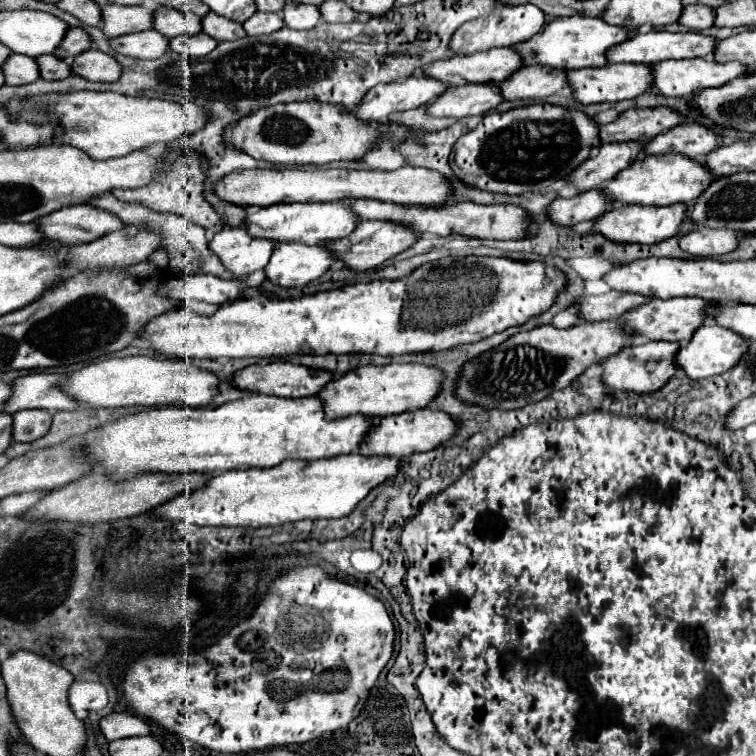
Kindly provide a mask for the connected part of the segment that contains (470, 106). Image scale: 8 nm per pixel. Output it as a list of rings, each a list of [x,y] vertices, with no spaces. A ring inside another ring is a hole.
[[[462,85],[448,89],[434,101],[426,103],[426,113],[432,117],[464,119],[470,115],[482,115],[496,105],[500,105],[496,85]]]

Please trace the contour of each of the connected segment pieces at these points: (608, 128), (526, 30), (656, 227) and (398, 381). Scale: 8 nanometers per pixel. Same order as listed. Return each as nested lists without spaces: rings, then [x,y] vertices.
[[[654,107],[654,109],[628,109],[618,115],[616,121],[600,125],[600,141],[602,143],[644,143],[648,137],[656,137],[658,133],[664,133],[682,121],[678,113],[666,107]]]
[[[530,3],[518,5],[518,7],[496,7],[496,11],[488,13],[486,17],[478,17],[472,21],[466,21],[462,27],[458,27],[450,39],[450,49],[456,55],[470,55],[478,51],[488,51],[492,47],[510,47],[516,41],[528,41],[528,37],[536,35],[544,27],[544,13]]]
[[[614,205],[612,209],[608,209],[608,213],[600,215],[594,221],[590,231],[600,233],[602,237],[606,237],[614,243],[654,245],[664,239],[676,237],[684,215],[686,215],[686,205],[668,205],[664,209],[640,209],[640,205]]]
[[[392,363],[386,367],[366,365],[348,371],[338,379],[332,379],[322,387],[322,391],[316,397],[324,405],[324,417],[330,421],[350,415],[380,419],[386,415],[396,415],[410,409],[426,407],[432,401],[432,397],[440,391],[440,383],[442,383],[442,371],[428,365],[418,365],[418,363],[408,363],[408,365]]]

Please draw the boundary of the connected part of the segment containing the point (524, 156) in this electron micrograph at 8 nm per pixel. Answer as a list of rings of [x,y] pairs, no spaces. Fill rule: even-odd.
[[[550,103],[492,113],[454,143],[452,161],[456,167],[452,169],[462,183],[482,191],[518,195],[538,183],[548,187],[572,173],[580,161],[588,159],[592,147],[600,147],[596,145],[596,129],[598,125],[582,111],[570,111]]]

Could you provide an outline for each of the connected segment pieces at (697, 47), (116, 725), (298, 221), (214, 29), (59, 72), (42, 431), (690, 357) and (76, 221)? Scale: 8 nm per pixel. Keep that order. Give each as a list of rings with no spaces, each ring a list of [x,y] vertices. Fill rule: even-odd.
[[[650,31],[650,33],[636,33],[634,37],[610,47],[606,51],[606,59],[610,63],[652,63],[652,61],[664,61],[666,59],[692,59],[706,57],[712,53],[716,41],[712,37],[700,35],[696,31],[686,33],[668,33],[668,31]]]
[[[110,713],[100,721],[100,731],[106,737],[106,741],[136,737],[136,735],[148,735],[150,727],[144,723],[142,717],[136,717],[134,713]]]
[[[340,201],[336,203],[280,203],[262,209],[248,211],[242,229],[246,229],[252,237],[268,239],[274,243],[304,243],[304,245],[322,245],[326,239],[344,237],[356,229],[360,217],[352,217],[348,209],[340,209]]]
[[[212,11],[202,17],[202,31],[210,37],[216,37],[216,41],[236,41],[240,37],[246,37],[240,23],[228,21],[226,17],[220,17]]]
[[[42,55],[42,57],[36,57],[36,63],[38,63],[38,69],[40,69],[40,77],[46,79],[46,81],[56,81],[56,79],[64,79],[64,77],[70,77],[70,65],[68,61],[62,61],[54,55]]]
[[[30,409],[30,411],[18,411],[12,415],[12,439],[20,443],[30,443],[40,437],[44,437],[52,423],[52,413],[42,409]]]
[[[702,325],[694,331],[692,339],[688,343],[682,343],[676,353],[676,365],[694,381],[706,379],[712,375],[720,375],[728,369],[732,369],[740,357],[744,355],[744,349],[748,349],[748,341],[740,337],[738,333],[732,333],[730,329],[718,327],[718,325]]]
[[[84,203],[62,207],[48,217],[40,217],[36,223],[42,233],[46,233],[48,241],[58,241],[66,247],[94,241],[96,237],[104,237],[104,233],[124,227],[116,215]]]

